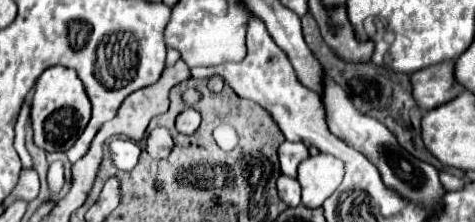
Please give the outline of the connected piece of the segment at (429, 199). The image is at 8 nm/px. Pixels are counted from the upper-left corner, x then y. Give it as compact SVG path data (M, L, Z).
M324 73L324 89L322 89L322 103L324 103L324 111L326 111L326 123L328 129L332 131L332 135L336 135L338 139L344 139L344 143L348 143L350 147L354 147L356 151L360 151L382 175L384 183L392 189L396 189L402 197L414 201L414 203L426 203L426 205L434 205L442 193L444 187L438 179L438 169L432 167L430 163L418 161L414 155L410 155L408 151L404 151L404 147L398 145L396 135L384 127L384 123L380 123L376 117L368 117L362 115L350 101L350 97L346 95L346 91L330 77Z

